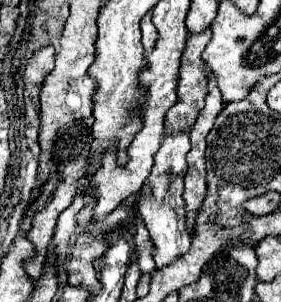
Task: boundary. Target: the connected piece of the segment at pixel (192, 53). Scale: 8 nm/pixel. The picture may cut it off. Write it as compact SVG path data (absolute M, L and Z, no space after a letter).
M210 28L200 34L190 32L186 40L186 48L182 52L180 62L180 80L178 80L178 102L166 114L166 134L192 128L198 112L204 108L206 84L208 78L204 74L202 52L210 42Z

